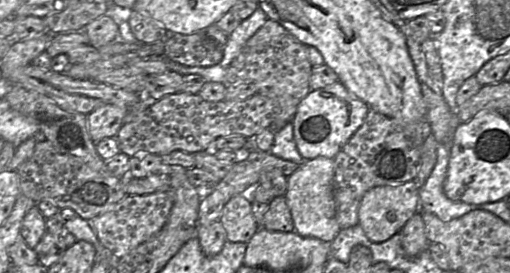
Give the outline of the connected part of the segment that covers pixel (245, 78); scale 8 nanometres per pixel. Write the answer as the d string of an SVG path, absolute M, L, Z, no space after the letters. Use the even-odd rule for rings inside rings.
M268 18L229 64L222 83L227 87L254 82L258 94L275 100L275 118L271 126L275 131L292 122L298 104L310 91L311 70L312 64L307 57L306 45L279 23Z

